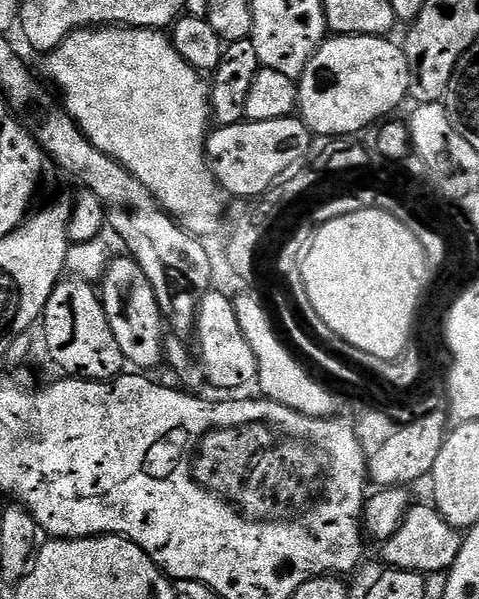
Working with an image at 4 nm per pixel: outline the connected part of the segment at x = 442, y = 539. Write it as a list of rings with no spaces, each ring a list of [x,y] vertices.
[[[428,502],[425,503],[419,504],[418,507],[417,504],[410,506],[399,529],[395,529],[395,533],[380,548],[386,568],[395,571],[417,571],[426,577],[437,574],[440,576],[448,572],[455,557],[459,557],[462,532],[456,527],[447,525],[447,521],[437,512],[437,508]]]

